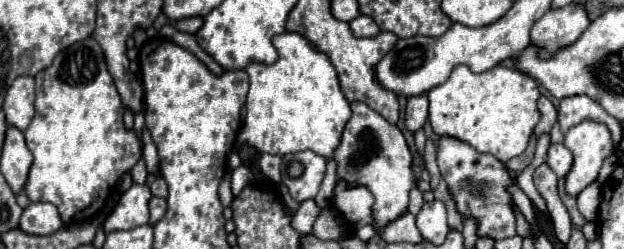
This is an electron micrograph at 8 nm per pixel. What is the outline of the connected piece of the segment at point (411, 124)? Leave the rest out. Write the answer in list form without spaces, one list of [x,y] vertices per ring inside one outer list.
[[[426,94],[410,96],[406,106],[406,128],[416,132],[418,128],[424,126],[426,120],[428,120],[428,96]]]

